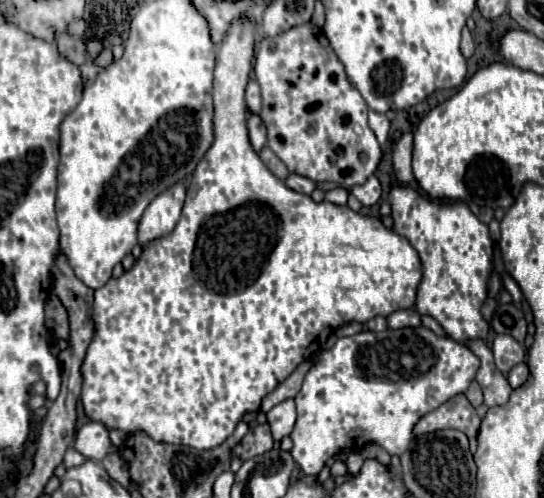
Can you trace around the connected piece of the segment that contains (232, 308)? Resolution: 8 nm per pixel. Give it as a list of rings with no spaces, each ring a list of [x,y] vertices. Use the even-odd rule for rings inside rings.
[[[238,17],[230,23],[220,47],[218,47],[218,63],[214,71],[214,147],[204,155],[202,163],[198,163],[192,183],[188,187],[188,197],[182,209],[182,217],[174,231],[162,239],[156,239],[142,251],[142,257],[134,263],[134,267],[124,273],[118,279],[110,279],[106,287],[94,291],[94,321],[96,321],[96,333],[88,347],[86,359],[82,363],[82,403],[86,405],[86,413],[90,419],[106,425],[108,429],[120,429],[124,433],[144,431],[154,441],[164,443],[176,443],[186,447],[198,447],[198,449],[212,449],[226,441],[226,437],[236,429],[238,421],[246,413],[256,413],[262,399],[276,389],[278,383],[282,383],[294,369],[308,359],[314,351],[322,349],[328,335],[334,333],[340,325],[350,321],[366,323],[368,319],[382,315],[388,317],[394,311],[400,309],[414,309],[416,305],[416,289],[422,279],[420,269],[420,257],[418,251],[398,233],[392,229],[386,229],[380,219],[374,217],[362,217],[360,213],[354,213],[350,207],[334,207],[328,201],[314,203],[312,197],[290,191],[284,181],[280,181],[276,175],[268,171],[268,167],[260,161],[258,153],[252,149],[246,129],[246,117],[248,107],[244,103],[244,89],[248,83],[248,75],[252,69],[252,57],[254,57],[254,45],[256,45],[256,23],[248,17]],[[200,245],[200,265],[194,265],[196,247]]]

